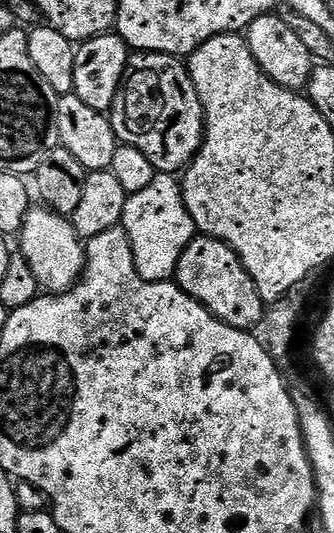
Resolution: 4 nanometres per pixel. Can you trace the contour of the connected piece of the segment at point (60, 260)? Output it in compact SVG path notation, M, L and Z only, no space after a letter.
M46 206L32 207L31 213L25 218L22 232L18 233L17 241L21 247L21 255L29 262L29 270L37 274L40 289L48 293L65 292L74 286L83 275L85 267L85 244L75 233L70 219L52 212Z

